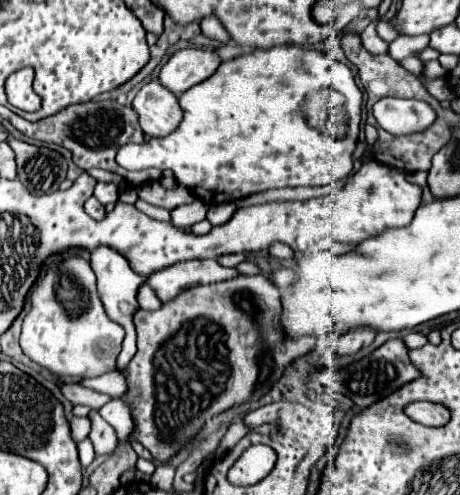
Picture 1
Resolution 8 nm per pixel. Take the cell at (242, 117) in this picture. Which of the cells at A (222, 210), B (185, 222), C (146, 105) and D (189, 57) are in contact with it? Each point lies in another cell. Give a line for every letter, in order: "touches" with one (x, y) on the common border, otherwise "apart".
A: touches (221, 203)
B: touches (202, 202)
C: touches (177, 127)
D: touches (201, 81)

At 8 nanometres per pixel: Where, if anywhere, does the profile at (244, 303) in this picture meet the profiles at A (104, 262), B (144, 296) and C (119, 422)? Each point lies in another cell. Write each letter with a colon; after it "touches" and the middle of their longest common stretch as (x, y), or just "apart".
A: touches (136, 340)
B: touches (151, 309)
C: touches (130, 412)

